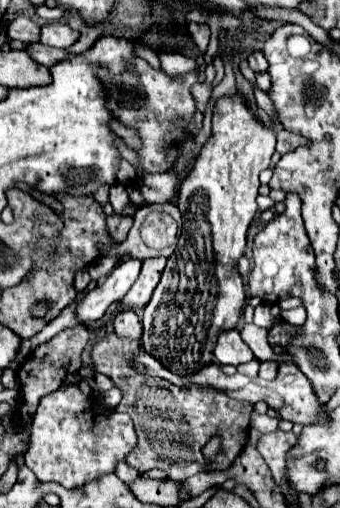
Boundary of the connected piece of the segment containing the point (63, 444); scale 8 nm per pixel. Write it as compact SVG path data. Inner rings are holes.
M79 383L61 385L57 391L45 395L37 407L37 413L33 417L31 445L25 453L25 465L37 475L39 481L55 481L67 489L83 489L89 481L115 473L117 463L125 461L125 457L135 447L137 447L137 433L127 413L119 413L117 409L107 409L101 405L99 399L87 399L87 395L81 393Z

